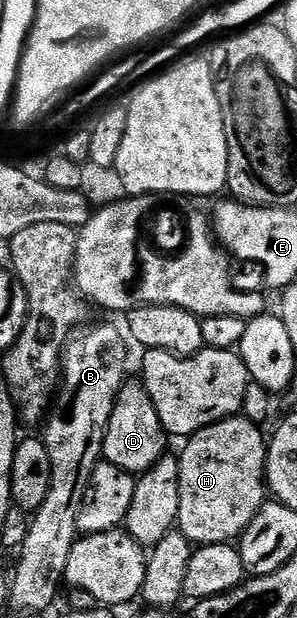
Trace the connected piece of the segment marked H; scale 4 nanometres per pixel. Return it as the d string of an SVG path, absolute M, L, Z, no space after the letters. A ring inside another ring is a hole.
M229 417L221 423L203 427L187 440L180 461L180 518L178 529L193 545L206 543L232 543L254 521L266 502L266 464L268 449L266 435L255 423L243 417Z

